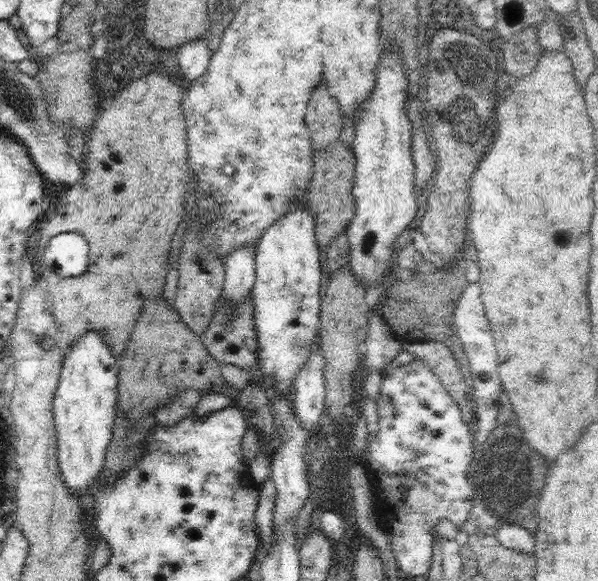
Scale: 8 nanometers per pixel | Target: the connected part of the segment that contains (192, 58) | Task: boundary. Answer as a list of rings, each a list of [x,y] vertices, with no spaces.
[[[206,37],[188,40],[175,49],[176,58],[173,63],[180,66],[180,71],[189,82],[201,77],[209,65],[212,54]]]

